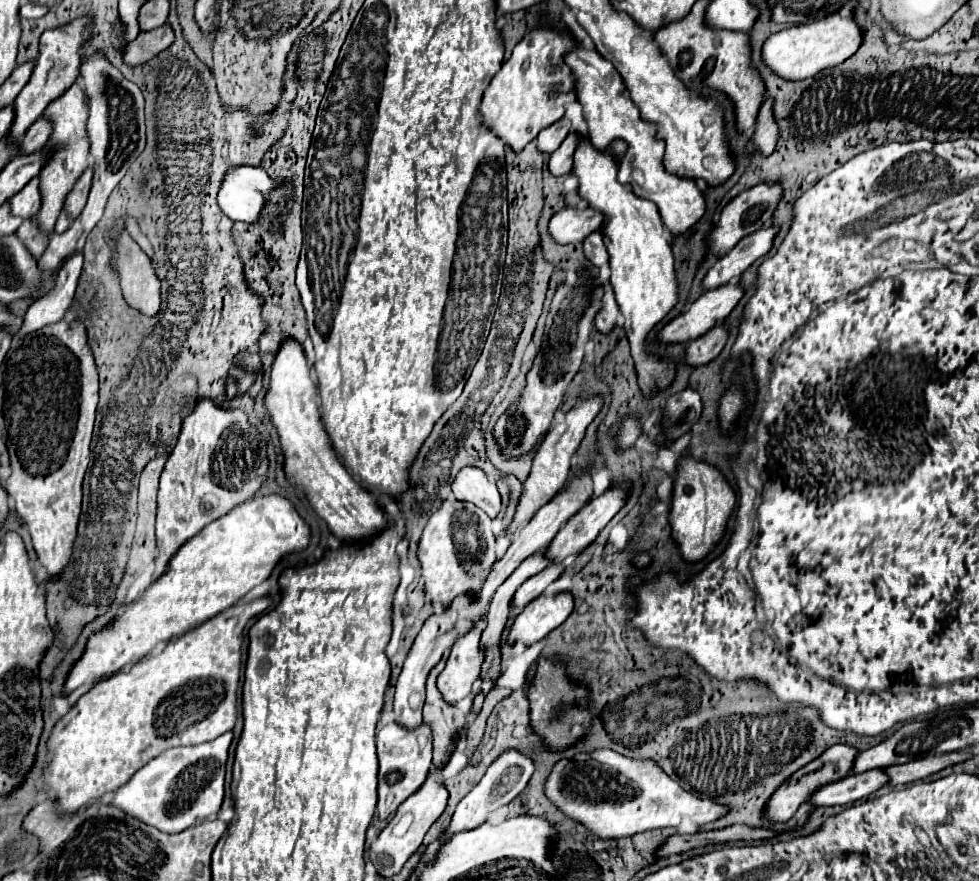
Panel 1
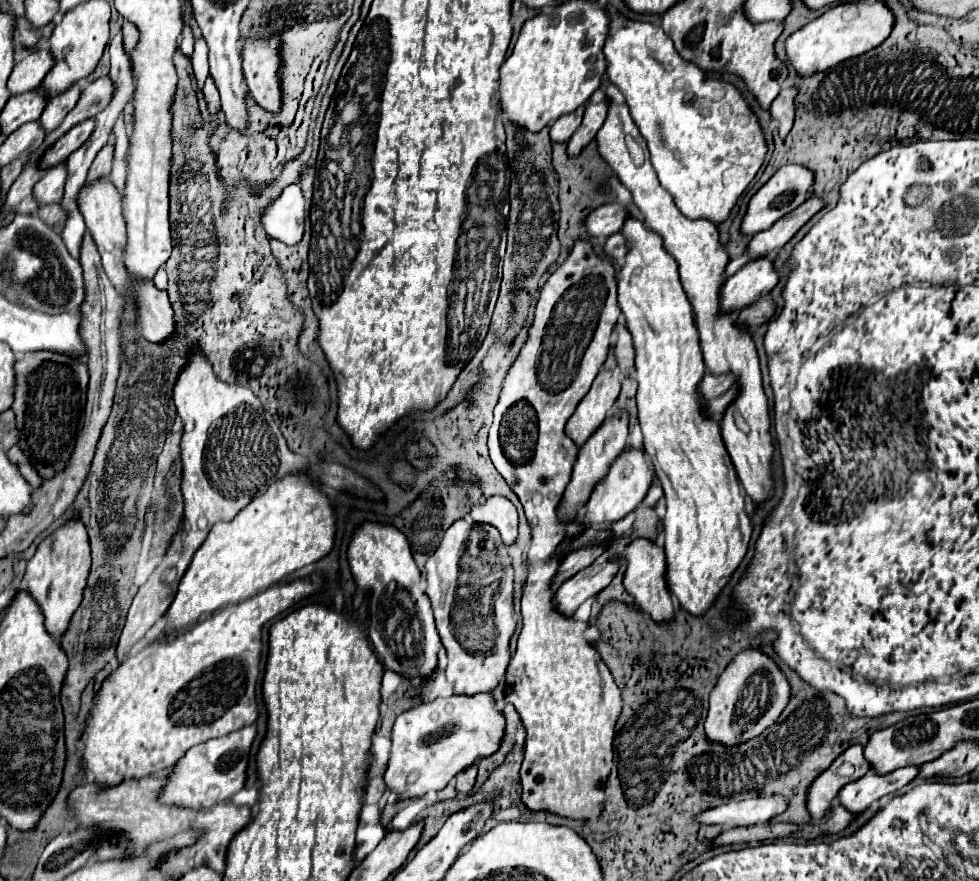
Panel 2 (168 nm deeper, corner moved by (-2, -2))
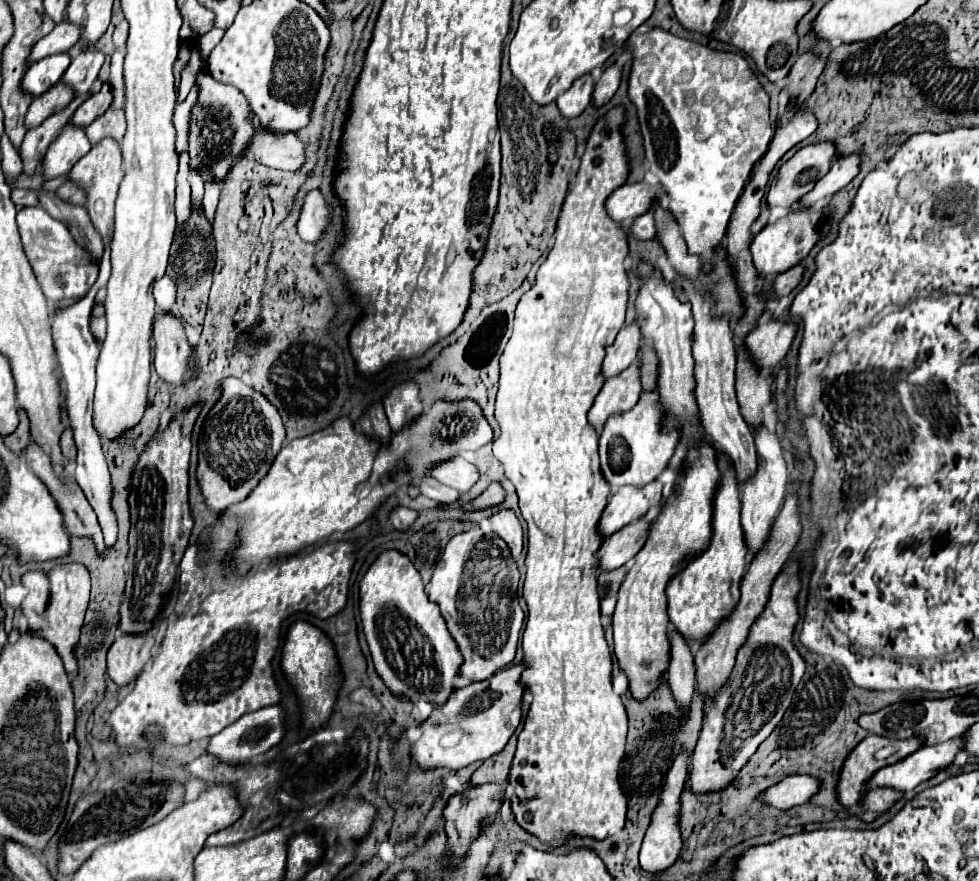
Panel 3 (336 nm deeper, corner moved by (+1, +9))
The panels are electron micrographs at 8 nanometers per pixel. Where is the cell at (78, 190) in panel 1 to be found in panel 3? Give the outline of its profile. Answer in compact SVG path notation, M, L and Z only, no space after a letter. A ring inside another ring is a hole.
M107 110L103 116L99 116L95 122L91 122L85 128L85 134L93 146L101 142L101 138L113 138L115 142L119 142L125 134L123 110Z

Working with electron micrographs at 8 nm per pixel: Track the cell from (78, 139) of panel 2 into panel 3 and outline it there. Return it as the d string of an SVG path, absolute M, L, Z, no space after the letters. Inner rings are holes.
M105 82L99 92L91 94L91 96L75 110L75 114L73 114L73 118L71 118L71 124L81 126L81 128L87 128L97 116L101 116L101 114L109 108L109 104L111 104L111 86L109 86L109 82Z

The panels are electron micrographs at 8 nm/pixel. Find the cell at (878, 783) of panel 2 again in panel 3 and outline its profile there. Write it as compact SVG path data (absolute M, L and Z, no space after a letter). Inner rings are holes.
M957 738L947 740L943 744L935 746L923 746L921 750L915 750L909 754L909 758L903 758L901 762L895 762L893 766L885 766L877 770L869 778L871 788L893 788L897 792L907 792L919 786L921 782L935 776L939 770L949 766L953 758L961 752L961 742Z

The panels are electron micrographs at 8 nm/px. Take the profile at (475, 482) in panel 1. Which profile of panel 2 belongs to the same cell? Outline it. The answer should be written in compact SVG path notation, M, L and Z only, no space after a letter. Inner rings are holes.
M490 497L472 507L470 517L478 523L492 525L500 531L504 545L514 545L518 537L518 513L506 497Z

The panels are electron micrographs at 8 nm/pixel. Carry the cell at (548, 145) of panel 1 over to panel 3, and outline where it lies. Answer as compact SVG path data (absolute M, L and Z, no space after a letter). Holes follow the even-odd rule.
M585 74L581 76L573 88L569 88L565 94L557 98L557 106L563 118L577 118L589 104L591 104L591 92L593 92L593 76Z

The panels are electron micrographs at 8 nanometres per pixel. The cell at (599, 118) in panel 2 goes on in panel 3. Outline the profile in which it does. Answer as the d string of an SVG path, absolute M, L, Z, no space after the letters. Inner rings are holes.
M613 64L613 66L609 66L609 68L601 74L599 82L595 84L595 90L593 90L593 106L595 106L595 108L605 106L605 104L613 98L613 94L617 92L619 82L621 82L621 68L617 68L617 66Z

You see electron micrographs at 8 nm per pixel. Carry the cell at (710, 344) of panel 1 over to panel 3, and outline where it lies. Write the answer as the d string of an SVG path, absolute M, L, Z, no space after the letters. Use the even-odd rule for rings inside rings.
M793 266L793 268L789 268L787 272L777 274L777 278L773 280L773 294L775 294L777 298L787 296L787 294L799 284L799 280L801 280L801 272L803 272L801 266Z

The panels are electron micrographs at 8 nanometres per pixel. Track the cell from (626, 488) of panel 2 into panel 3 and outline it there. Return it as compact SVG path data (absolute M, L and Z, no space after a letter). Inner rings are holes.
M651 392L641 394L635 408L631 408L629 412L607 420L599 438L599 456L601 456L601 476L609 486L619 484L641 488L653 482L665 470L675 452L679 434L677 432L671 432L667 436L661 434L659 420L661 410L657 408L657 394Z

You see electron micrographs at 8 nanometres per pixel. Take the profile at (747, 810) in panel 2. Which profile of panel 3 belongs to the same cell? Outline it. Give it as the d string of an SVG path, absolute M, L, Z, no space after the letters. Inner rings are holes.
M793 774L769 786L767 790L759 792L757 800L765 806L787 810L787 808L805 804L817 792L817 788L819 788L819 782L815 778L805 774Z

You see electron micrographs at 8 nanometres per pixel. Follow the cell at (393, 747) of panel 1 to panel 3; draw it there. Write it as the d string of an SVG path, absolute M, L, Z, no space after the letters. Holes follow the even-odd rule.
M521 664L499 670L483 682L455 688L447 702L433 706L427 720L421 722L421 736L411 744L411 758L425 770L459 770L471 762L481 762L501 752L521 720Z

